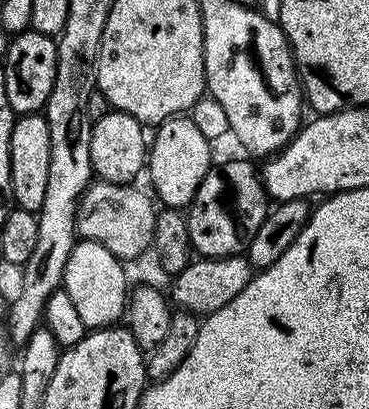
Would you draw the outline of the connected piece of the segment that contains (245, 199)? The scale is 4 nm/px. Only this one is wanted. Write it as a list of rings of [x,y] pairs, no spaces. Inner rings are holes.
[[[242,159],[215,162],[206,172],[186,213],[191,248],[199,256],[210,258],[245,254],[270,212],[268,204],[270,199],[256,167]]]

